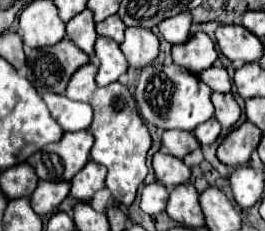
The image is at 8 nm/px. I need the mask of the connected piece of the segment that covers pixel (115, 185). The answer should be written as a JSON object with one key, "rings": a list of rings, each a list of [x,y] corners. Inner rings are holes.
{"rings":[[[86,64],[82,66],[68,82],[66,94],[70,100],[78,100],[78,102],[88,102],[94,108],[94,120],[90,126],[90,132],[94,134],[94,146],[90,150],[90,156],[94,162],[104,164],[108,168],[108,176],[106,176],[106,184],[108,190],[112,192],[112,196],[124,204],[130,206],[136,198],[136,190],[138,186],[144,182],[146,174],[148,174],[148,166],[146,166],[146,152],[152,144],[150,132],[144,126],[138,108],[136,108],[136,100],[132,98],[132,94],[128,92],[128,88],[120,82],[114,82],[110,86],[100,88],[94,82],[94,76],[98,72],[96,64]]]}

